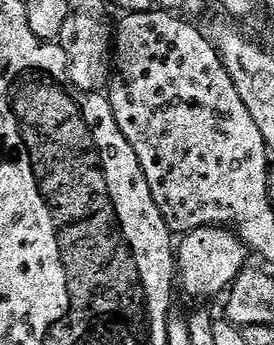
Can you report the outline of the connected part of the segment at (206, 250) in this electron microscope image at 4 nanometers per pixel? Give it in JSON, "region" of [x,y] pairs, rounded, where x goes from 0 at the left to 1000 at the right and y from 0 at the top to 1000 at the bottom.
{"region":[[[766,652],[708,664],[664,678],[646,699],[646,826],[661,841],[672,838],[697,861],[785,861],[825,852],[843,826],[872,806],[872,794],[905,777],[901,757],[905,701],[883,699],[869,675],[850,664],[810,652]]]}

